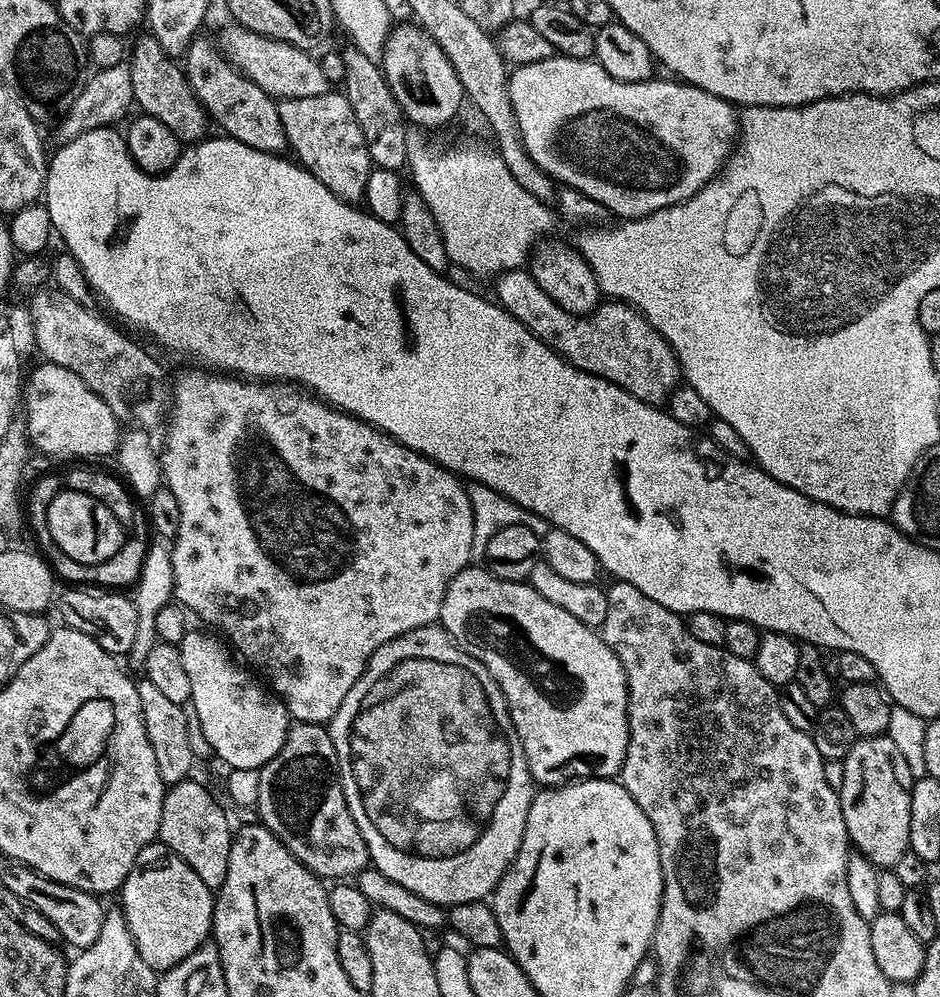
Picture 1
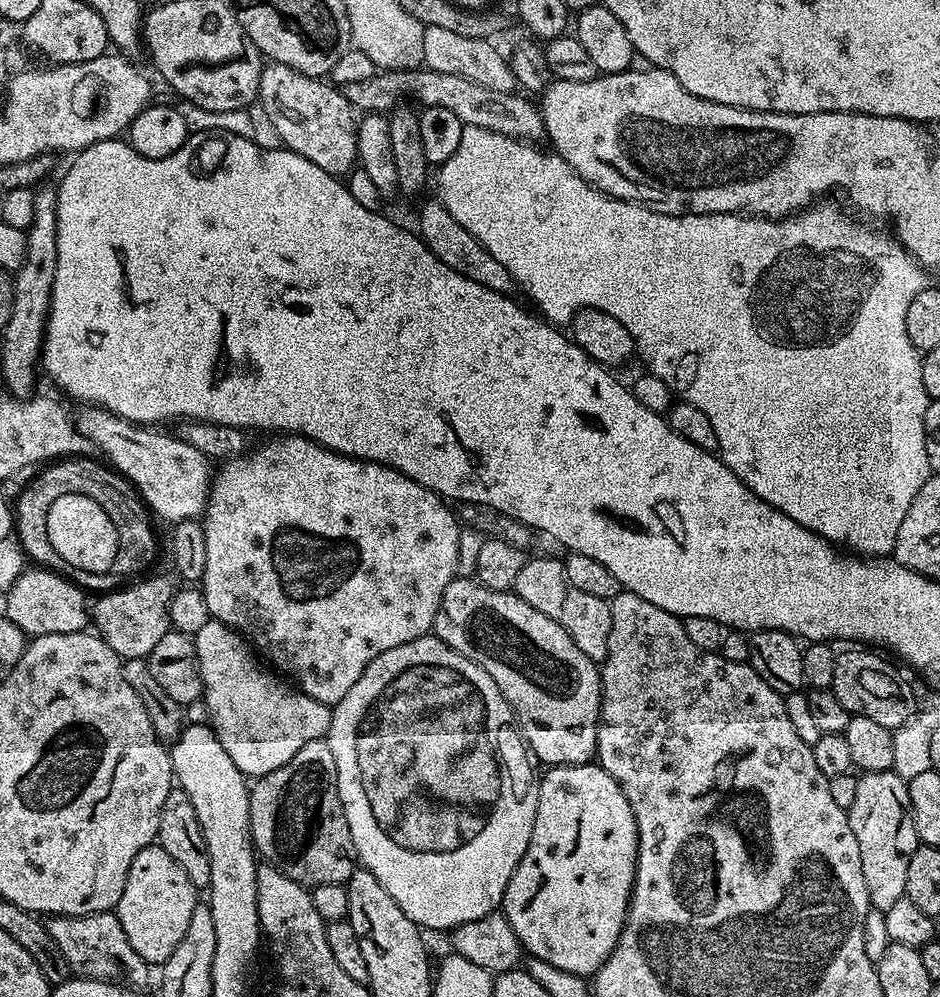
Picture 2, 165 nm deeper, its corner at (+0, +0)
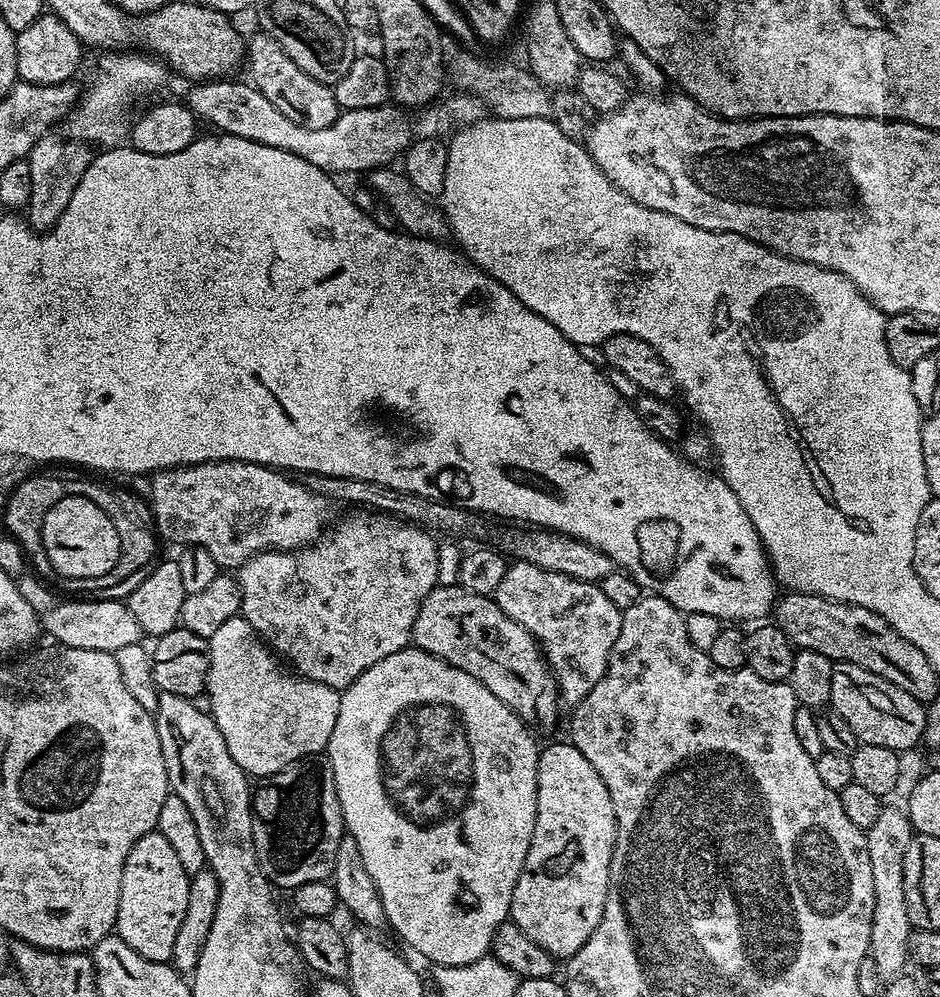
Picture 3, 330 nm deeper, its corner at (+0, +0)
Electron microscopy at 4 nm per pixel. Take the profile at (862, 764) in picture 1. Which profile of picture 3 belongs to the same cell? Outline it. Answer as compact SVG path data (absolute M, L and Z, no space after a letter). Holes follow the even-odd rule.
M881 807L874 826L866 829L870 850L870 871L874 873L874 918L870 926L868 954L878 966L881 981L896 979L909 963L908 939L913 932L910 914L906 914L906 878L902 862L906 858L906 846L913 838L912 824L907 815L896 808Z

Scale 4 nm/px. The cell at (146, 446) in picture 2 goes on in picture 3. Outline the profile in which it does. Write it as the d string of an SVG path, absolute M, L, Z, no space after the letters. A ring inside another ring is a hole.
M219 460L209 464L191 464L185 468L165 468L151 479L150 503L155 531L163 539L165 536L176 544L184 544L180 546L205 548L220 570L239 569L240 565L259 552L290 552L293 548L306 548L309 544L315 544L333 519L333 505L327 497L314 494L291 475L267 468L265 464Z

